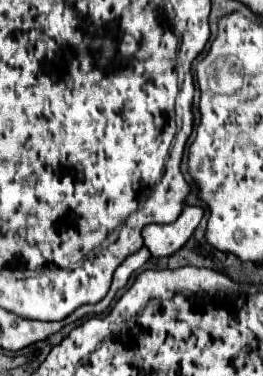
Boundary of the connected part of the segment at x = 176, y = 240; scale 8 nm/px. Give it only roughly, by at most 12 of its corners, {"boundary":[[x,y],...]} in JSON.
{"boundary":[[187,206],[171,224],[149,224],[149,252],[171,256],[185,246],[205,210]]}

